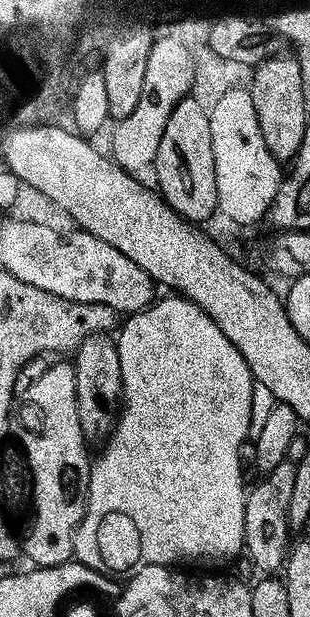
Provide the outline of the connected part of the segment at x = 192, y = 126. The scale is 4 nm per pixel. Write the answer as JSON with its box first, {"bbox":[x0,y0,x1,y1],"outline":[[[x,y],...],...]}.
{"bbox":[153,95,219,223],"outline":[[[188,95],[181,98],[176,106],[172,108],[168,122],[165,123],[165,131],[161,137],[160,146],[157,147],[153,164],[156,181],[154,184],[157,186],[159,196],[166,201],[168,207],[174,213],[179,214],[180,217],[184,217],[186,221],[192,223],[203,223],[199,221],[209,220],[211,216],[216,216],[219,208],[217,181],[213,171],[213,143],[209,135],[209,119],[207,115],[208,111],[199,106],[193,96]]]}

